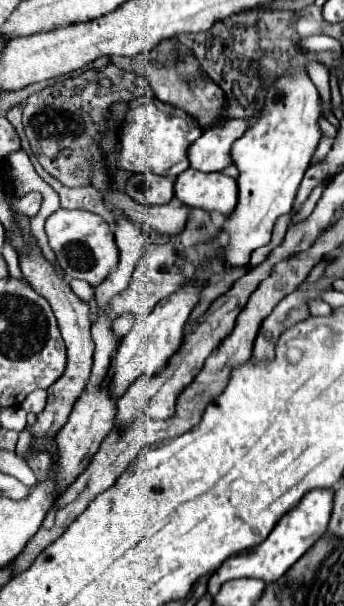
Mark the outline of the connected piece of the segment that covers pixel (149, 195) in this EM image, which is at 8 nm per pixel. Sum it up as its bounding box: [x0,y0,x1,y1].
[125,173,173,205]

